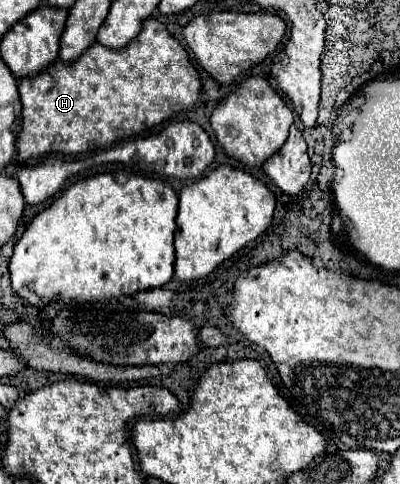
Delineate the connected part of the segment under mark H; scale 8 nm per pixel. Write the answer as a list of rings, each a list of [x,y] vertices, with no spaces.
[[[148,18],[142,32],[134,42],[122,50],[110,50],[94,42],[86,54],[76,62],[64,64],[56,60],[48,66],[46,74],[24,78],[18,82],[22,102],[22,134],[16,142],[20,160],[42,158],[48,154],[86,154],[92,148],[106,148],[118,140],[126,140],[146,128],[154,128],[172,116],[192,110],[200,102],[202,82],[200,74],[190,62],[186,50],[176,38],[170,36],[166,26],[154,18]]]

